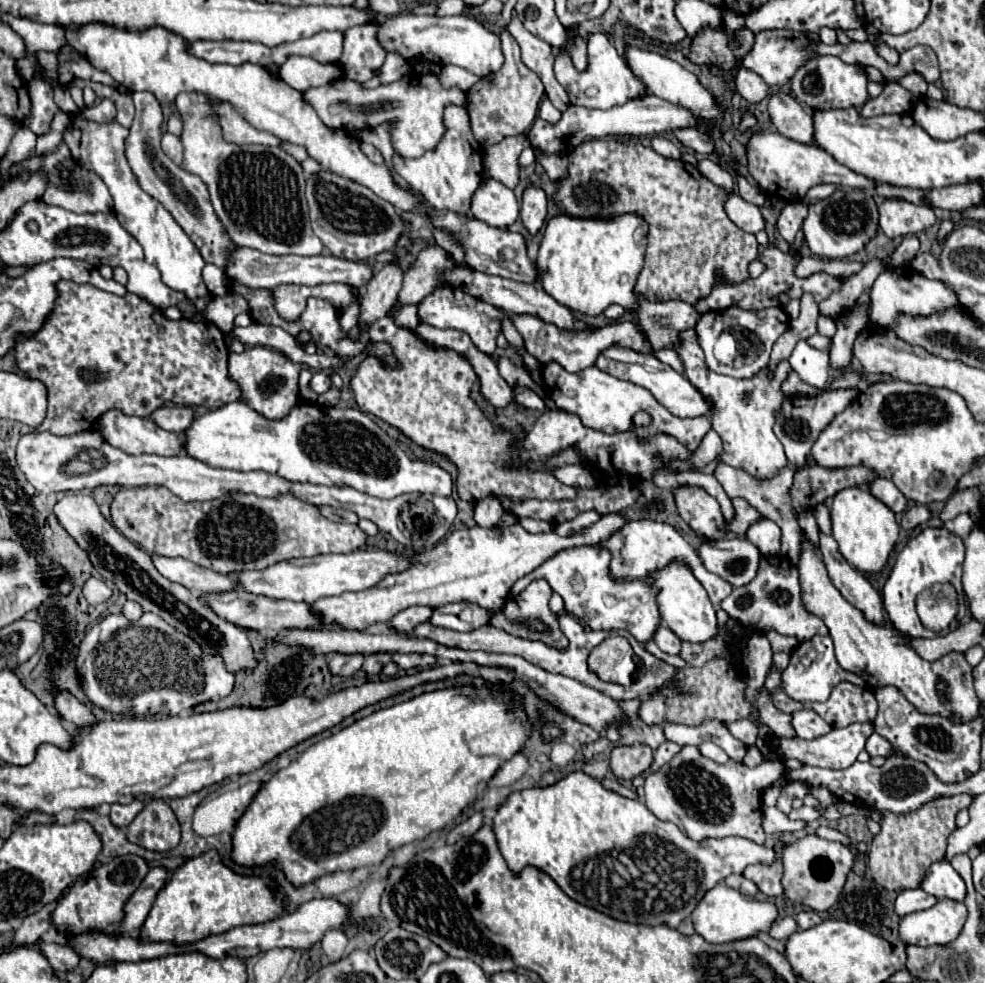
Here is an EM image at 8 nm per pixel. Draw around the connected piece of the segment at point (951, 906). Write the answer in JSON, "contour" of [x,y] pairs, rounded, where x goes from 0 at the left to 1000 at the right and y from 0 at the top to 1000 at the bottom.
{"contour":[[[953,916],[951,922],[915,934],[913,952],[925,962],[961,962],[968,958],[982,936],[978,918]]]}

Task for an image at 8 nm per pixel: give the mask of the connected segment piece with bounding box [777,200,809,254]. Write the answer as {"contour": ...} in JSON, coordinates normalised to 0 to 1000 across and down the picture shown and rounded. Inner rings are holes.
{"contour":[[[807,205],[807,208],[797,208],[797,212],[793,214],[793,220],[791,220],[791,226],[789,226],[789,232],[791,232],[791,238],[799,244],[799,248],[803,250],[803,258],[809,258],[809,252],[805,250],[805,238],[809,238],[819,222],[819,216],[821,216],[821,210],[817,205]]]}

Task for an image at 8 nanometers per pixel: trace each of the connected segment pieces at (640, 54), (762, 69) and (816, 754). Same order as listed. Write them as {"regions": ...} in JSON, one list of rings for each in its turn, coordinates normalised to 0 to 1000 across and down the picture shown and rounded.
{"regions":[[[[639,47],[637,49],[637,65],[643,71],[643,75],[647,75],[655,83],[659,96],[665,96],[665,98],[669,98],[669,100],[673,100],[673,102],[677,102],[681,106],[689,106],[689,108],[693,108],[697,112],[704,112],[706,116],[710,116],[714,120],[724,120],[726,126],[732,126],[734,116],[732,116],[730,110],[726,110],[724,96],[706,79],[706,75],[691,69],[687,63],[683,63],[679,59],[673,59],[671,55]]],[[[777,31],[766,37],[766,47],[754,59],[754,69],[771,75],[781,87],[795,87],[809,73],[809,67],[817,65],[823,55],[817,55],[815,47],[819,43],[829,43],[829,35],[805,35],[805,31]]],[[[878,734],[878,737],[862,737],[860,741],[846,741],[842,747],[827,751],[827,753],[813,753],[813,751],[803,751],[803,753],[793,753],[793,751],[785,751],[785,761],[793,771],[809,771],[813,777],[821,777],[821,779],[834,779],[834,781],[846,781],[846,783],[854,783],[854,781],[862,781],[870,769],[878,763],[878,755],[880,751],[886,747],[886,737]]]]}

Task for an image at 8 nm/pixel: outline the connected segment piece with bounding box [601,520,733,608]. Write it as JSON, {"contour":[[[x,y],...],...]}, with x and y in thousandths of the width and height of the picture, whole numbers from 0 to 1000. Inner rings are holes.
{"contour":[[[641,529],[639,535],[635,535],[635,539],[628,539],[626,543],[622,543],[622,547],[618,547],[618,551],[612,551],[610,555],[618,557],[620,564],[622,564],[620,580],[622,580],[624,588],[651,588],[651,586],[673,580],[681,572],[689,572],[689,574],[697,576],[706,584],[706,588],[714,594],[714,598],[718,600],[720,610],[724,612],[726,619],[744,602],[744,596],[738,590],[734,590],[732,586],[722,584],[714,576],[714,572],[710,568],[710,562],[704,555],[699,555],[699,551],[683,535],[679,535],[675,531]]]}

